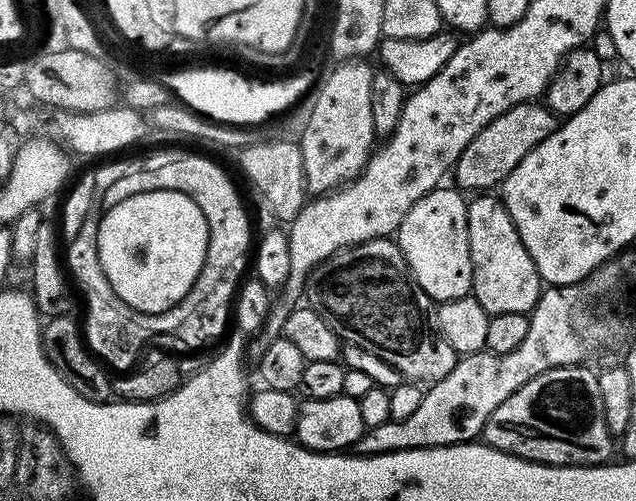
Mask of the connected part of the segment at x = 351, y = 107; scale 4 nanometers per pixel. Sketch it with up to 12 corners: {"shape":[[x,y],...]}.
{"shape":[[340,61],[297,138],[307,189],[358,178],[377,142],[373,70]]}

